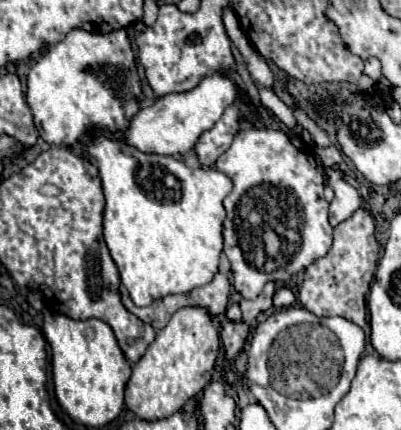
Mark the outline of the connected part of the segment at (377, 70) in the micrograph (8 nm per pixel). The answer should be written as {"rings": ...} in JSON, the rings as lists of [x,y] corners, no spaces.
{"rings":[[[371,57],[364,62],[363,73],[375,81],[378,81],[382,76],[381,64],[378,59]]]}

